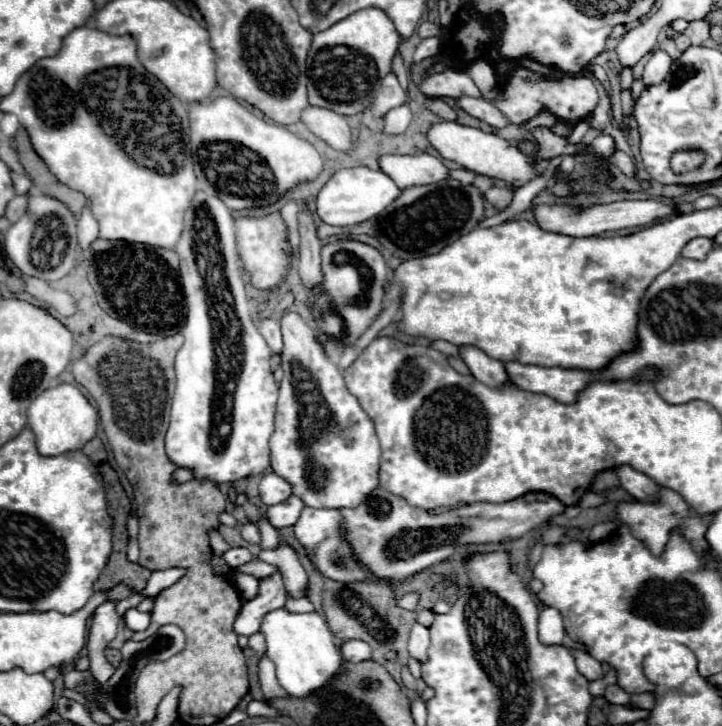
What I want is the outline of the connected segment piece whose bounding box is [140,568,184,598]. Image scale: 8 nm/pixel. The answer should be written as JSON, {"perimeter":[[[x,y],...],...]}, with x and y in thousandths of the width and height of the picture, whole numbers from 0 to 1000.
{"perimeter":[[[244,782],[244,785],[222,785],[222,788],[211,788],[202,810],[194,815],[197,821],[219,821],[219,815],[224,815],[227,810],[238,807],[249,793],[255,791],[255,785]]]}

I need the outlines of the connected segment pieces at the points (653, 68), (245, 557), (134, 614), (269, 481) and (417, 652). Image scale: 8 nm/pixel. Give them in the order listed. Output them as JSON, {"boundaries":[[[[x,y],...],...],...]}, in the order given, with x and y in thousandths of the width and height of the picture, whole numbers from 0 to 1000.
{"boundaries":[[[[909,69],[892,91],[892,116],[895,118],[914,116],[925,102],[928,88],[931,88],[931,80],[920,69]]],[[[319,755],[307,769],[324,785],[324,782],[332,782],[335,777],[346,774],[349,771],[349,763],[346,763],[343,755]]],[[[180,837],[172,843],[172,860],[180,865],[180,868],[202,868],[205,860],[208,860],[208,846],[199,846],[199,843],[191,843],[188,837]]],[[[368,650],[368,653],[363,656],[357,675],[360,675],[360,686],[363,686],[363,691],[366,691],[368,697],[393,691],[393,689],[399,689],[399,683],[404,680],[402,667],[399,667],[393,658],[388,658],[385,653],[380,653],[380,650]]],[[[573,860],[571,871],[568,871],[568,884],[565,884],[565,898],[568,898],[568,904],[571,904],[573,909],[579,909],[579,912],[590,912],[593,887],[596,887],[593,865],[587,865],[584,860]]]]}

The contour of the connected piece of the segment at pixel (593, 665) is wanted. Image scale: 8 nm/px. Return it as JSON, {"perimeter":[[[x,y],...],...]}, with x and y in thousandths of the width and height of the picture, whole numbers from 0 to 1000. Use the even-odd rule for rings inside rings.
{"perimeter":[[[792,895],[792,901],[795,901],[795,909],[798,909],[801,926],[803,926],[814,939],[834,934],[834,917],[831,917],[814,898]]]}

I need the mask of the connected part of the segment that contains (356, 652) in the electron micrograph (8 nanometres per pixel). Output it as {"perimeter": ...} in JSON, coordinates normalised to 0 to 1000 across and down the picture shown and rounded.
{"perimeter":[[[482,882],[471,887],[471,901],[479,912],[504,912],[515,906],[515,893],[501,882]]]}

